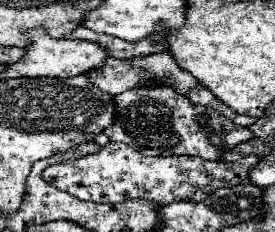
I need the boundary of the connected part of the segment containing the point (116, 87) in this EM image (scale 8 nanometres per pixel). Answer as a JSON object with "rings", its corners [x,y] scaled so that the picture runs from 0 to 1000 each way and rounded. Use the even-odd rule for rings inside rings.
{"rings":[[[582,224],[582,233],[545,233],[524,250],[487,250],[487,259],[429,259],[429,250],[393,250],[385,276],[356,302],[327,302],[320,345],[335,362],[349,362],[364,388],[400,397],[400,405],[444,405],[451,388],[487,388],[487,371],[553,371],[553,353],[582,353],[611,379],[625,379],[633,397],[676,414],[684,388],[698,388],[698,371],[713,379],[742,379],[742,362],[713,353],[713,336],[698,336],[698,319],[684,319],[676,302],[655,302],[647,267],[625,259],[618,224]]]}

